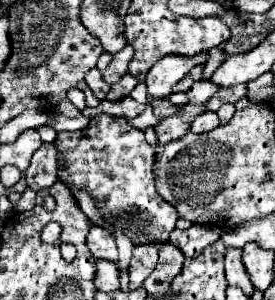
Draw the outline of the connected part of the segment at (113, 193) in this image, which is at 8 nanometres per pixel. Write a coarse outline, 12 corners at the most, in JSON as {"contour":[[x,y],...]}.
{"contour":[[127,119],[61,131],[59,179],[133,243],[167,237],[155,149]]}

